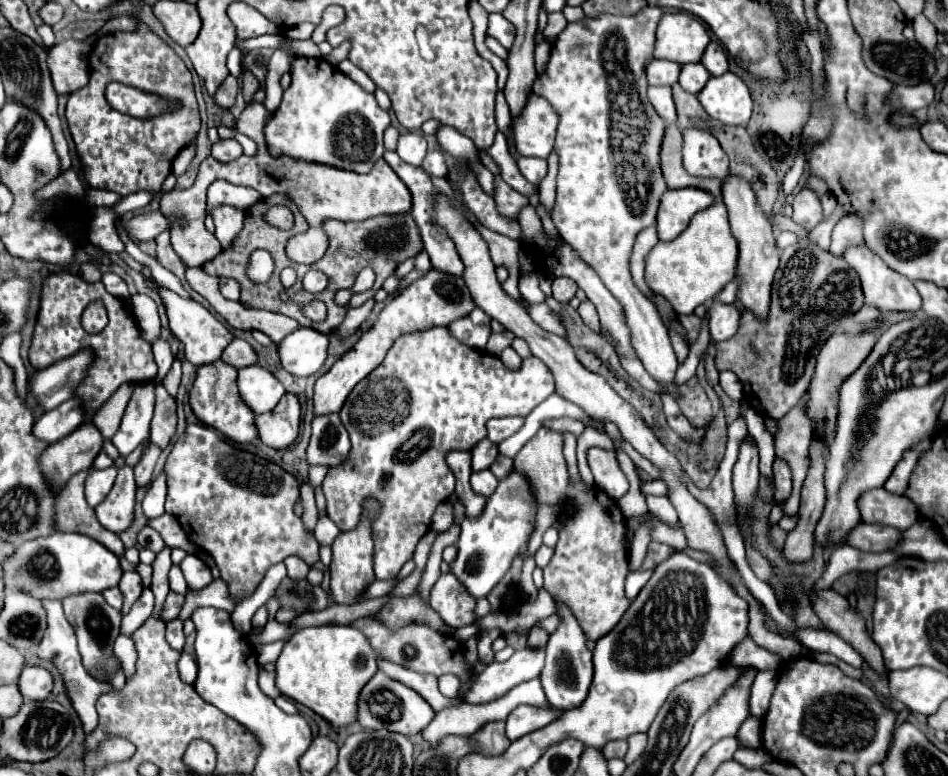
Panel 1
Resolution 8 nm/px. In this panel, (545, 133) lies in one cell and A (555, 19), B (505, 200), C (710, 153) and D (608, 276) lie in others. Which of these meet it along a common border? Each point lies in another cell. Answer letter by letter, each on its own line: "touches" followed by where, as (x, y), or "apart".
A: apart
B: apart
C: apart
D: touches (555, 110)

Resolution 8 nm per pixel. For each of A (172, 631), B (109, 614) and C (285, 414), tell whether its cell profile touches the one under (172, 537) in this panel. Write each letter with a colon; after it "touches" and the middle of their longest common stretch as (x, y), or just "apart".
A: apart
B: apart
C: apart

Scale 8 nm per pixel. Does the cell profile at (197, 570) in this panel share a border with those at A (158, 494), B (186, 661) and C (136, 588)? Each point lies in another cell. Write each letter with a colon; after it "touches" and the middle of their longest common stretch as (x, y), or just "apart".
A: apart
B: apart
C: apart

